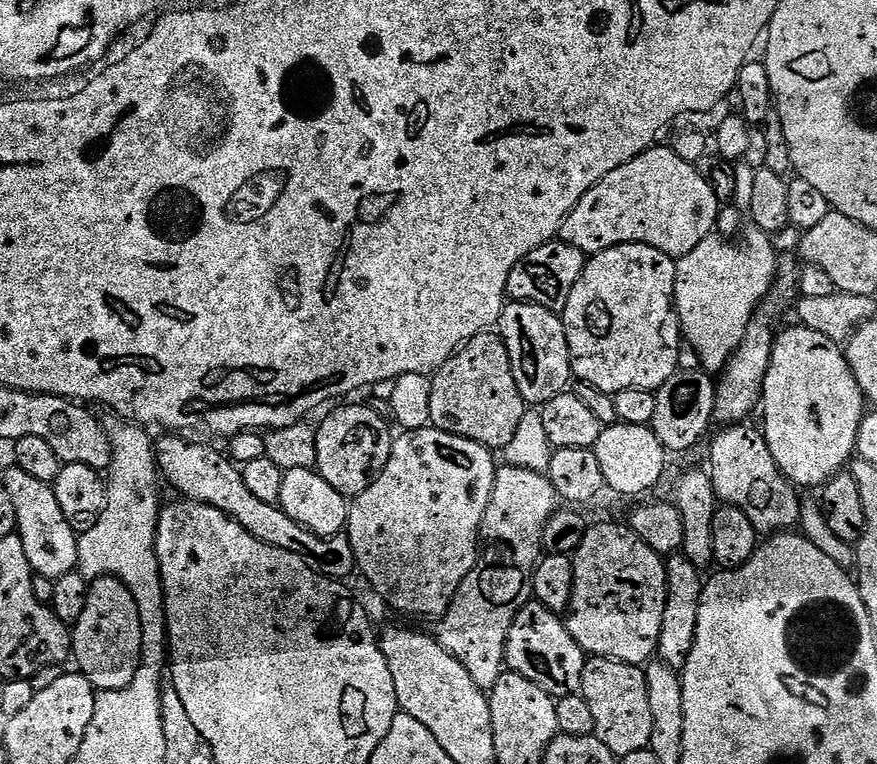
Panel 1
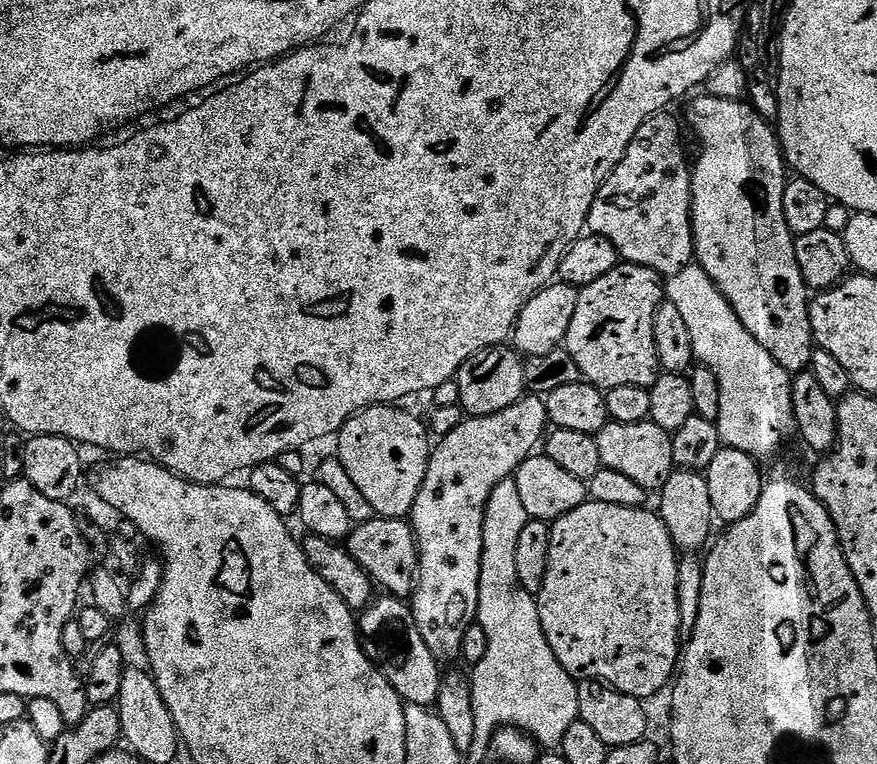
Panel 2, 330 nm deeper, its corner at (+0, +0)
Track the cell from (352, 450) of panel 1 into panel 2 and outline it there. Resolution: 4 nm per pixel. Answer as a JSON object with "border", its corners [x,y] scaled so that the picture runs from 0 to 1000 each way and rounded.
{"border":[[[430,531],[407,539],[388,559],[385,599],[413,641],[425,671],[439,681],[458,681],[469,671],[486,626],[490,596],[489,562],[482,548],[460,539],[456,531]]]}

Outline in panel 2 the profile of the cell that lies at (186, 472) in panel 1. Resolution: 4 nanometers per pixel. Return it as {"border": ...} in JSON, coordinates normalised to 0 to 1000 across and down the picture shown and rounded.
{"border":[[[425,678],[416,686],[407,686],[397,700],[395,716],[404,736],[420,749],[430,766],[438,768],[444,780],[469,781],[474,774],[474,757],[479,747],[479,721],[474,713],[474,700],[464,679],[439,681]]]}

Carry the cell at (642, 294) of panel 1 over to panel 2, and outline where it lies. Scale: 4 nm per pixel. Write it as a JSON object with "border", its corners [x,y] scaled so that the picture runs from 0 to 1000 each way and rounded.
{"border":[[[709,343],[696,353],[696,359],[682,364],[682,369],[673,369],[673,374],[660,378],[660,384],[659,406],[655,406],[655,416],[650,416],[650,432],[642,454],[648,457],[650,469],[659,474],[662,493],[685,510],[700,505],[732,505],[742,509],[743,501],[755,490],[750,458],[746,453],[746,411],[759,387],[753,360],[737,348]]]}

